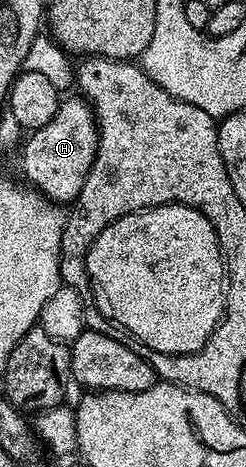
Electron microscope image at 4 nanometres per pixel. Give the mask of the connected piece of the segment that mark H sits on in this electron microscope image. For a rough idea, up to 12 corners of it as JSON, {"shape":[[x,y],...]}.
{"shape":[[63,99],[21,145],[23,177],[73,201],[98,149],[93,107]]}

